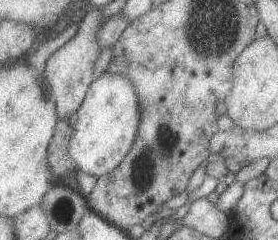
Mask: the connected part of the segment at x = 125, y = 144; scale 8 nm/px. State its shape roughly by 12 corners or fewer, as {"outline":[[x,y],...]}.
{"outline":[[107,71],[78,111],[71,155],[103,177],[134,148],[139,90]]}

